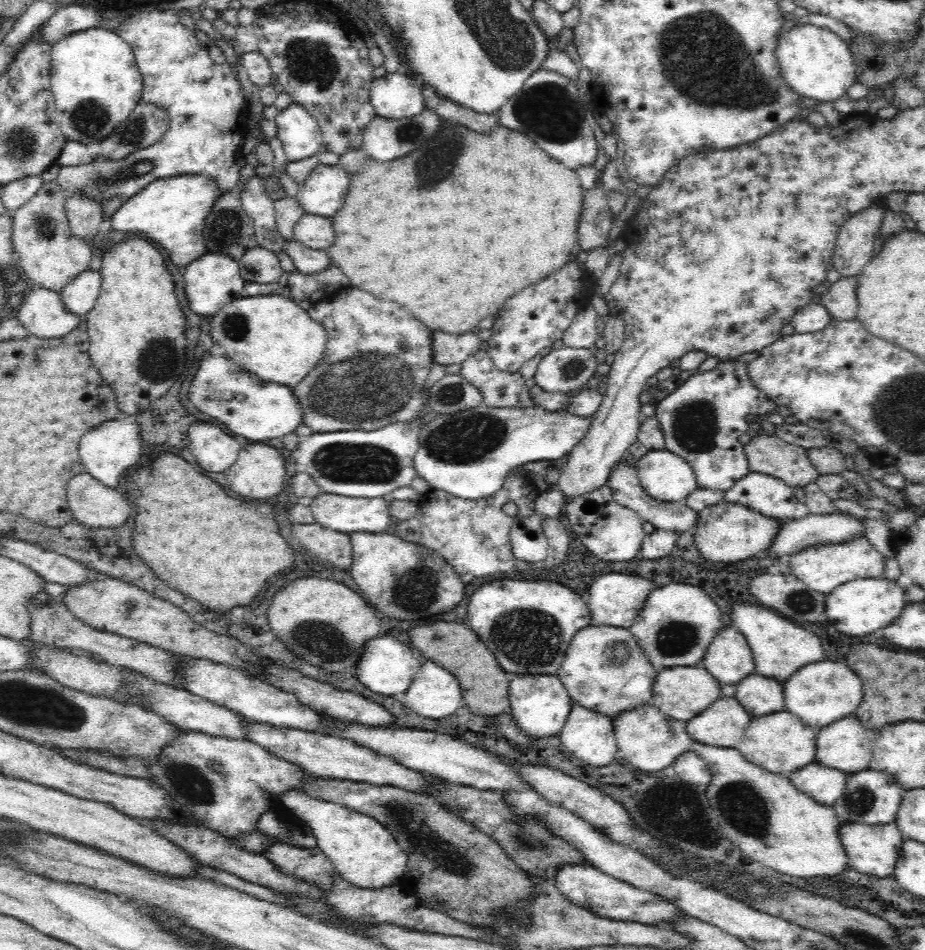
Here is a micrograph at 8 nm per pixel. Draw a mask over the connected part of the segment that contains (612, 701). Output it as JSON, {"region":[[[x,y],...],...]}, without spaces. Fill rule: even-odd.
{"region":[[[614,626],[586,627],[574,634],[562,664],[557,670],[557,675],[573,702],[611,717],[616,716],[618,712],[632,710],[636,706],[650,702],[658,671],[650,664],[648,657],[644,656],[630,630]],[[611,642],[632,650],[630,659],[626,659],[626,662],[620,666],[610,663],[604,655],[604,648]]]}

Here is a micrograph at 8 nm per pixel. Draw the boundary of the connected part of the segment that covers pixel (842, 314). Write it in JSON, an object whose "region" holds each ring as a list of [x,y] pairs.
{"region":[[[842,277],[832,284],[828,292],[821,297],[821,303],[826,307],[832,319],[839,321],[851,321],[857,314],[857,277]]]}

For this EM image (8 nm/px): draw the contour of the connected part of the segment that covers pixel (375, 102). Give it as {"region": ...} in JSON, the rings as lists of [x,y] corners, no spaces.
{"region":[[[399,73],[375,79],[368,98],[376,117],[383,119],[412,118],[425,109],[423,91],[413,78]]]}

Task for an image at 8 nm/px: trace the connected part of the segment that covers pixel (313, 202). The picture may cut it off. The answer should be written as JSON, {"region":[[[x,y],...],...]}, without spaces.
{"region":[[[318,164],[299,185],[296,200],[306,214],[331,218],[342,208],[350,175],[337,165]]]}

